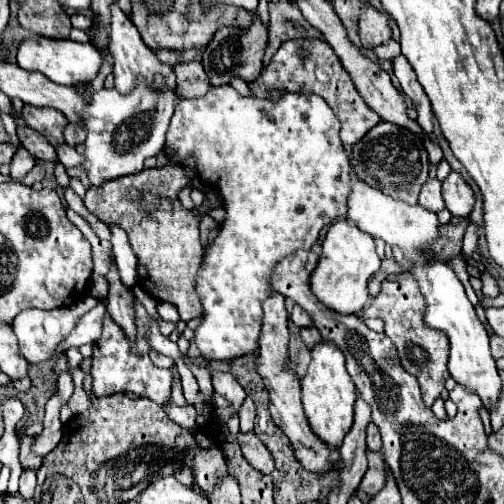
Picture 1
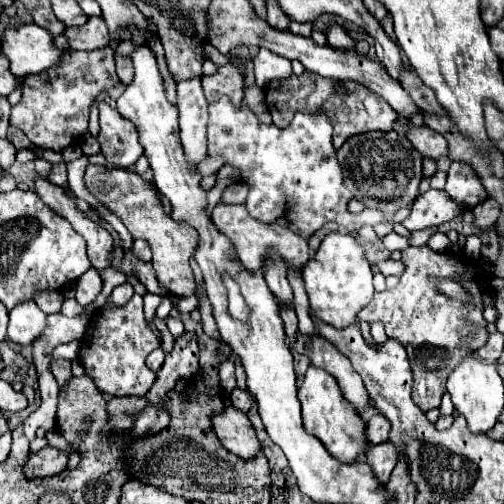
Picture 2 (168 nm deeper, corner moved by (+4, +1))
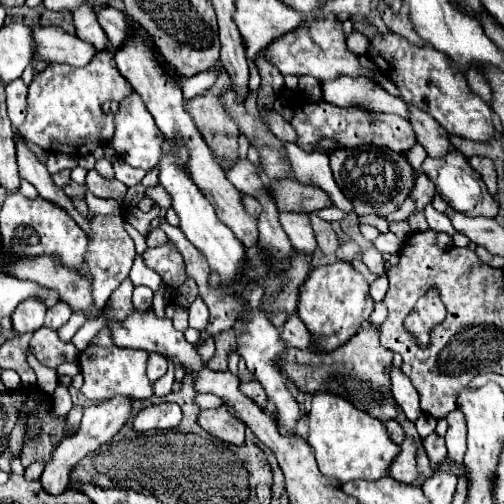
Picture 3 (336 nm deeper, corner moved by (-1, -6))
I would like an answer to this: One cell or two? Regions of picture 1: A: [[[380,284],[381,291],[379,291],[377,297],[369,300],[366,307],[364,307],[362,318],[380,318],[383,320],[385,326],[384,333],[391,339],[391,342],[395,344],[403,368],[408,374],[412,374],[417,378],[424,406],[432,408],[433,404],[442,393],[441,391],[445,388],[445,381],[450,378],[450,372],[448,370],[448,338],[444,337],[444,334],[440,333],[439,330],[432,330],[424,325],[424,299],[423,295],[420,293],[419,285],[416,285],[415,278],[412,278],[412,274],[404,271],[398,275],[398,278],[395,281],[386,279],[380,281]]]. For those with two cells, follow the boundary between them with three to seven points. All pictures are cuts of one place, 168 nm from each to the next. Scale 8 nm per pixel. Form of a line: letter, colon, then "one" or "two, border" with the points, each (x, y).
A: one

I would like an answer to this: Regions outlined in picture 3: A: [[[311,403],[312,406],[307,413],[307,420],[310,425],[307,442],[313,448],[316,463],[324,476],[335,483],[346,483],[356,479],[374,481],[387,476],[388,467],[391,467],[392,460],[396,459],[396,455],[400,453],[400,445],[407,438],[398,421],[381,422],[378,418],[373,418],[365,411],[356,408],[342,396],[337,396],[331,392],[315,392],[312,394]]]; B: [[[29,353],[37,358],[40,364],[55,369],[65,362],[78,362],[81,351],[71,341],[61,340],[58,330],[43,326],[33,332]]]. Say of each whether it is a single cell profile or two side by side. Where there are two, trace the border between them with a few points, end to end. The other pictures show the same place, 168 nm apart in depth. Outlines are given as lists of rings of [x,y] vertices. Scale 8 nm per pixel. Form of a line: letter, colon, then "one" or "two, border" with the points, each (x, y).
A: two, border (383, 422), (387, 435), (399, 445)
B: one

